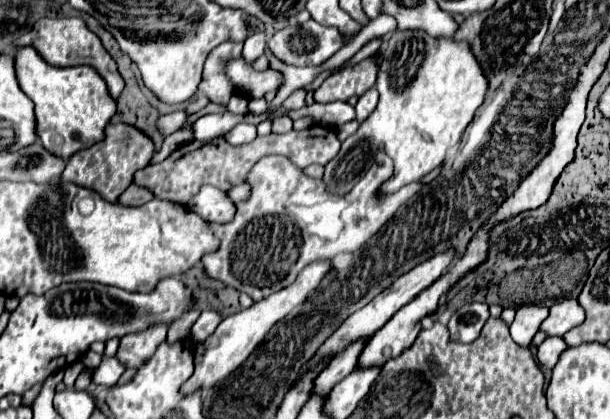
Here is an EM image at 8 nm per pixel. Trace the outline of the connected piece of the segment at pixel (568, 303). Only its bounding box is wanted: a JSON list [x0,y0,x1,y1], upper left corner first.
[540,299,584,335]

